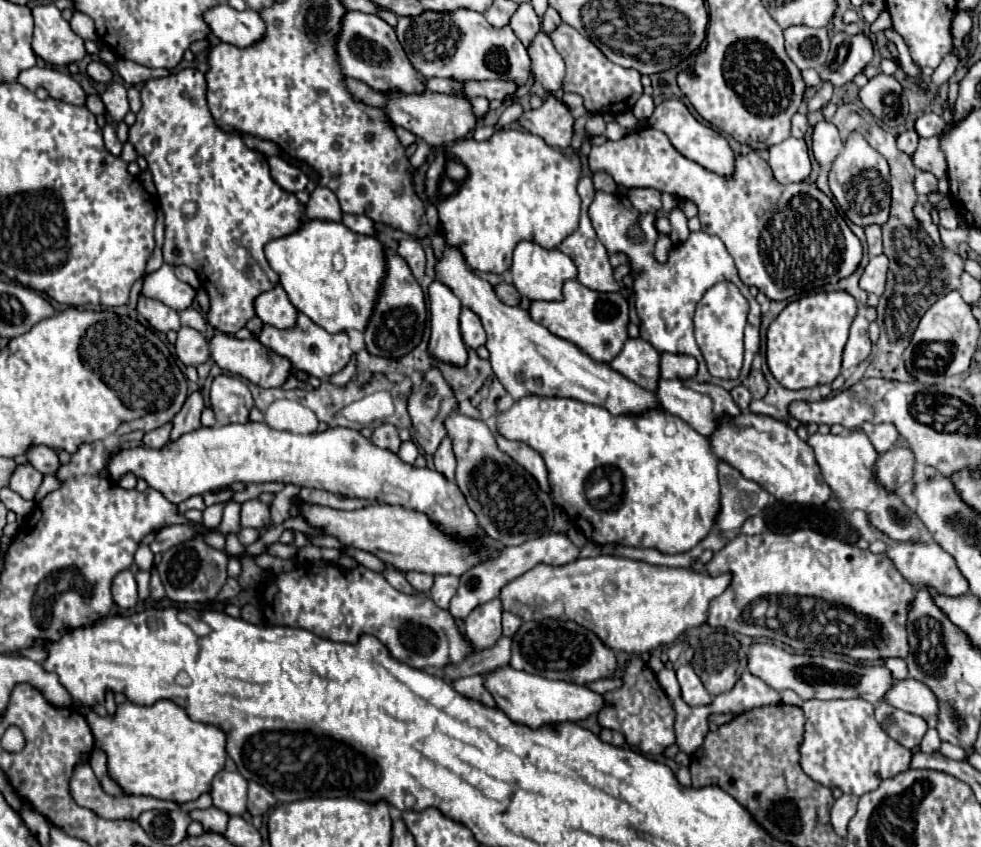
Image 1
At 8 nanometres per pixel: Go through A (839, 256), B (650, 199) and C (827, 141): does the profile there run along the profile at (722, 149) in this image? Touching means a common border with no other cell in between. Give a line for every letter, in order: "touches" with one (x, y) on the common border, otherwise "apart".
A: touches (692, 159)
B: apart
C: apart

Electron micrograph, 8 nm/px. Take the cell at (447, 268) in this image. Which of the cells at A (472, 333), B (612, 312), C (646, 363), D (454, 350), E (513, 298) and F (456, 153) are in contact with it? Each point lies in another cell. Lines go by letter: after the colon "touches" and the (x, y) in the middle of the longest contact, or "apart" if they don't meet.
A: touches (480, 321)
B: touches (565, 339)
C: touches (628, 378)
D: touches (451, 290)
E: touches (502, 301)
F: touches (463, 256)

